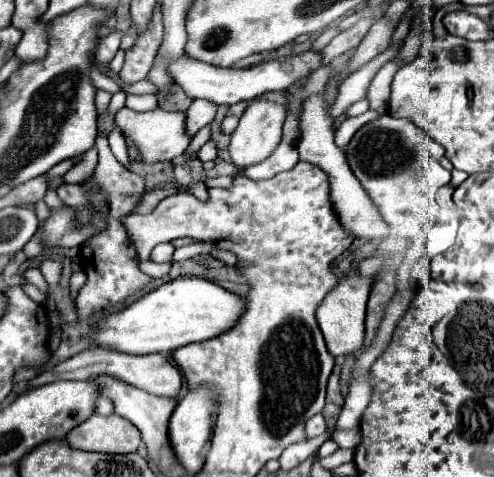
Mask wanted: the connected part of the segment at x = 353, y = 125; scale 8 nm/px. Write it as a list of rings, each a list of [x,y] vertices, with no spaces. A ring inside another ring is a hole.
[[[368,110],[364,114],[360,114],[360,116],[348,118],[348,120],[342,122],[342,126],[336,130],[336,144],[338,144],[340,148],[346,148],[348,142],[352,140],[352,136],[354,136],[364,124],[368,124],[370,120],[374,120],[374,118],[378,118],[380,115],[380,113]]]

